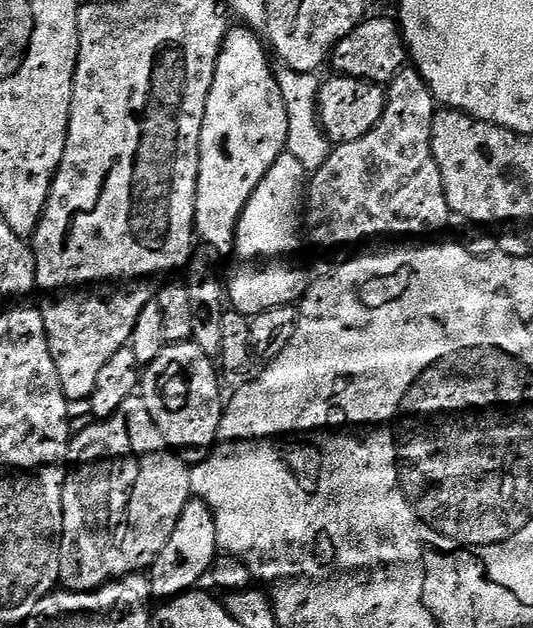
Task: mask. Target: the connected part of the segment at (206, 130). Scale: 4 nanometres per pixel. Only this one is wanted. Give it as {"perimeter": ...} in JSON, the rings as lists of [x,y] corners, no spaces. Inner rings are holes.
{"perimeter":[[[236,26],[224,37],[224,46],[220,51],[220,57],[216,63],[214,82],[210,86],[210,94],[206,102],[206,114],[202,122],[202,134],[200,135],[200,173],[198,174],[198,186],[196,187],[196,231],[199,239],[202,238],[206,243],[213,244],[220,252],[231,253],[233,251],[236,243],[236,227],[240,222],[240,215],[244,212],[244,207],[250,202],[250,198],[254,194],[258,182],[262,182],[262,178],[268,173],[270,166],[274,166],[274,162],[288,147],[288,111],[286,110],[286,102],[282,98],[282,90],[278,90],[274,64],[270,59],[269,53],[266,51],[265,41],[261,37],[260,41],[256,36],[259,35],[253,29],[247,26]]]}

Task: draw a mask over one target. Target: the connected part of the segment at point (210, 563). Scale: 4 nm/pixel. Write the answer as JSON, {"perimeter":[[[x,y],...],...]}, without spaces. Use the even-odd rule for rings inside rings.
{"perimeter":[[[199,498],[189,500],[178,526],[174,526],[174,534],[170,534],[170,542],[156,556],[156,561],[150,565],[150,579],[153,593],[157,597],[171,598],[180,596],[183,592],[193,591],[204,575],[213,571],[218,557],[218,532],[216,515],[211,506]]]}

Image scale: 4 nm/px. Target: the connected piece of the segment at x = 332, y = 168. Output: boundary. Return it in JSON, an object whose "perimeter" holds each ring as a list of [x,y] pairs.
{"perimeter":[[[406,66],[399,72],[392,83],[387,85],[386,95],[388,101],[384,107],[382,118],[378,122],[378,126],[374,126],[374,130],[370,130],[370,134],[366,134],[362,138],[358,138],[354,142],[346,142],[345,144],[335,145],[329,151],[326,162],[320,164],[317,172],[311,173],[310,179],[306,184],[306,236],[312,239],[312,244],[316,248],[321,248],[324,252],[332,252],[335,248],[352,248],[355,244],[360,244],[363,240],[372,240],[375,236],[428,236],[424,238],[432,238],[435,232],[440,232],[448,224],[448,219],[453,219],[454,213],[452,207],[448,204],[446,198],[446,190],[442,182],[442,170],[438,170],[438,162],[434,158],[434,150],[432,149],[432,127],[434,126],[434,118],[438,111],[436,99],[432,97],[430,86],[422,78],[422,74],[415,66]]]}

